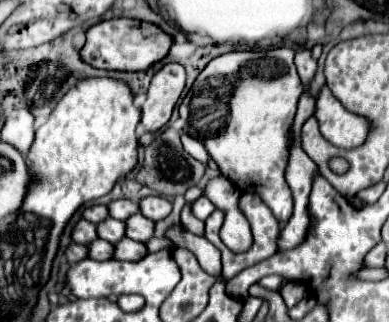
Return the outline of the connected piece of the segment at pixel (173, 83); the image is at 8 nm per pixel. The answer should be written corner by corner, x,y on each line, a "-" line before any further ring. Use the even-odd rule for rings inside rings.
167,62
153,76
141,114
141,124
147,132
155,132
169,122
183,88
185,88
185,68
179,62

